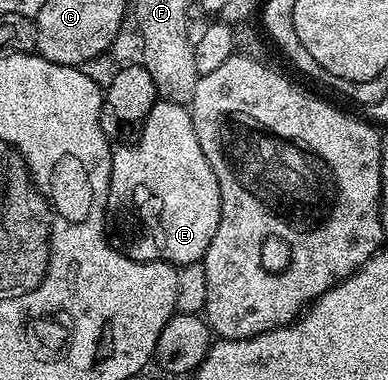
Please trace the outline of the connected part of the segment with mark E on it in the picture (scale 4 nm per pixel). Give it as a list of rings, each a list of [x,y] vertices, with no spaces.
[[[159,99],[140,122],[139,131],[153,131],[151,137],[155,139],[149,143],[153,149],[151,153],[159,153],[159,171],[155,171],[153,165],[145,165],[145,169],[139,171],[139,203],[143,209],[139,220],[143,223],[143,235],[140,235],[142,242],[135,247],[133,260],[165,261],[174,267],[204,262],[207,247],[211,247],[211,239],[215,239],[215,227],[219,227],[221,196],[215,171],[211,171],[211,163],[207,163],[207,155],[203,155],[203,147],[199,147],[192,112],[179,103]]]

